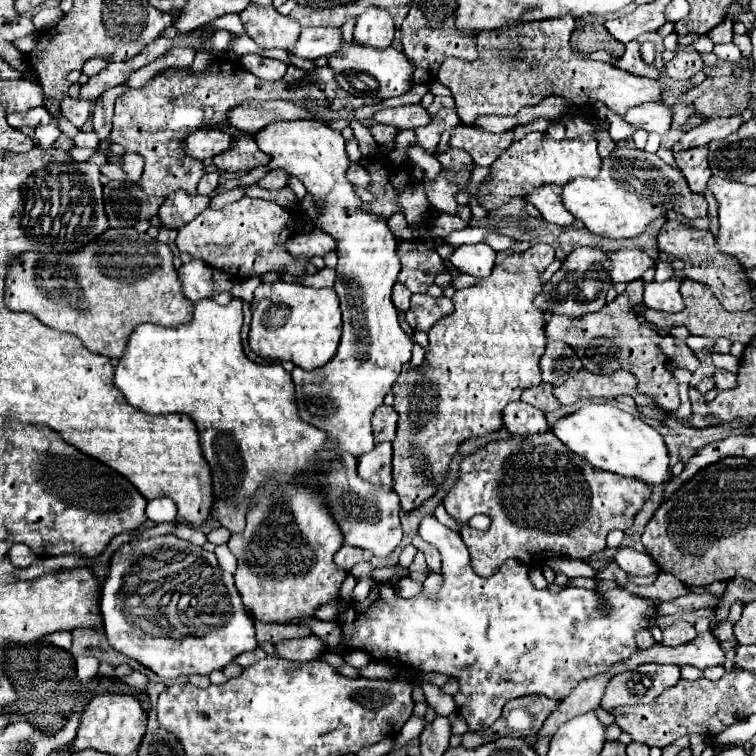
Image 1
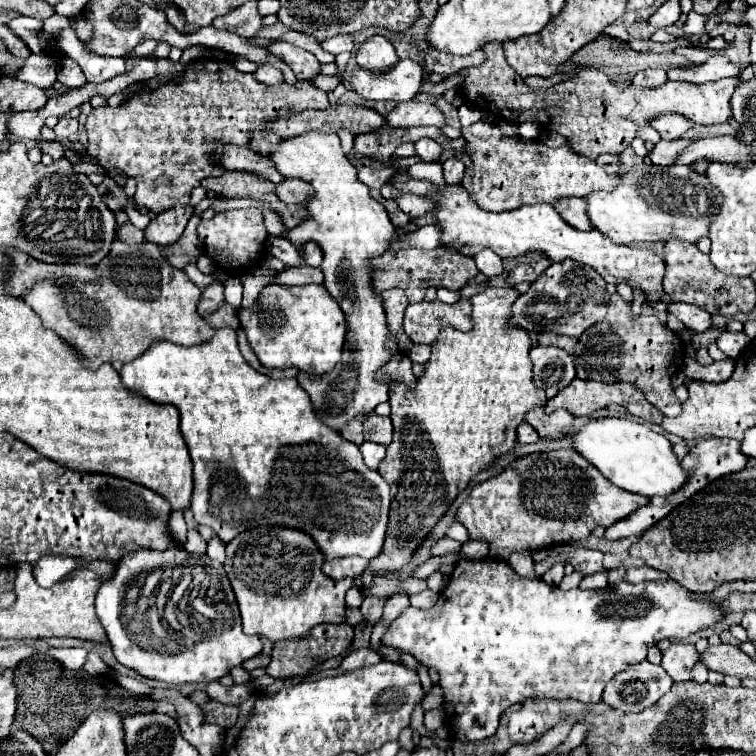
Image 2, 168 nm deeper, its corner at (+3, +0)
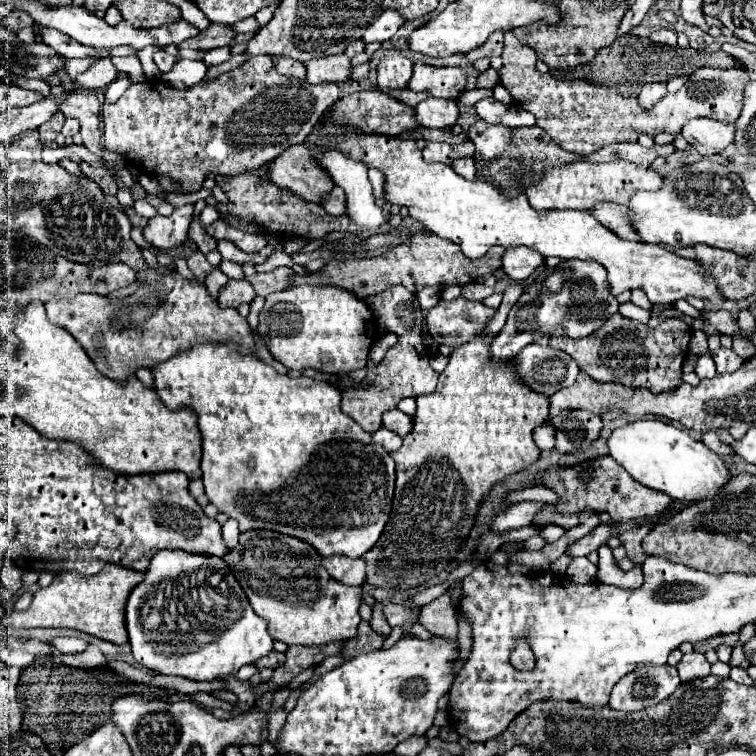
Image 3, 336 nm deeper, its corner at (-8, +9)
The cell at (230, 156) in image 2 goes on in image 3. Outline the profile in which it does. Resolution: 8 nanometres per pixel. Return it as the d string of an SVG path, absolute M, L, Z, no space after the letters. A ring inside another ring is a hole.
M291 145L281 155L271 159L267 165L267 177L299 197L319 203L327 191L331 191L329 175L311 159L311 149L307 145Z

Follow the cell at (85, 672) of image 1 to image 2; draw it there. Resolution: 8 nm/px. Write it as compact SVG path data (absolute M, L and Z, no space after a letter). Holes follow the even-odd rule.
M50 648L46 654L52 656L54 660L58 660L68 670L80 670L86 662L88 650L84 650L84 648Z

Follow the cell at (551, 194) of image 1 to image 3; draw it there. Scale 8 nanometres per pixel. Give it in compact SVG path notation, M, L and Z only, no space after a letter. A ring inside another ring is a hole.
M599 201L595 203L595 207L589 211L601 225L605 225L607 229L611 229L613 233L617 233L623 239L631 239L631 241L639 241L639 235L635 235L635 229L627 223L627 209L619 203L611 203L611 201Z

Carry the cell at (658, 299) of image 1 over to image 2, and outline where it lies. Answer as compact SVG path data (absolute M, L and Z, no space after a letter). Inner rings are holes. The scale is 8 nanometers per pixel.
M674 302L674 304L668 304L668 312L674 314L684 326L688 326L694 332L706 332L712 328L712 320L710 320L708 312L700 310L698 306Z

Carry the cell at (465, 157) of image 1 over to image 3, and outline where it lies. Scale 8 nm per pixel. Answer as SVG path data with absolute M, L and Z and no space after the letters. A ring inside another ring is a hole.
M461 157L455 159L455 163L451 165L459 175L463 175L465 179L475 179L475 161L473 157Z

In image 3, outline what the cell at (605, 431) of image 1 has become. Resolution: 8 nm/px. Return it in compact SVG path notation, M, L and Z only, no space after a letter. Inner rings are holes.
M639 419L611 431L607 447L609 455L625 467L635 481L647 485L649 489L663 491L683 503L711 499L711 495L715 495L715 491L719 491L719 487L723 487L723 483L731 477L717 453L693 439L687 431L659 419Z

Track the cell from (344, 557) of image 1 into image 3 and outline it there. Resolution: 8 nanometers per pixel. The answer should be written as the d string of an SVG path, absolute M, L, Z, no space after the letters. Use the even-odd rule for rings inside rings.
M333 555L333 557L325 557L323 565L333 579L345 585L361 585L365 579L365 571L367 571L365 569L367 561L363 557L351 559L345 555Z

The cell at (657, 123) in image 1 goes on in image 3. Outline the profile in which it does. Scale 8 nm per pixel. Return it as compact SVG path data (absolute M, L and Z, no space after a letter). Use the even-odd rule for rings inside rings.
M707 117L691 119L683 129L681 135L705 157L721 153L735 137L735 123L721 123Z

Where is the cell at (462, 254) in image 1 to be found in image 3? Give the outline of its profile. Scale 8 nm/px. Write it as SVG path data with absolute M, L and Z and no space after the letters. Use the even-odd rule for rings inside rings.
M513 247L513 249L507 249L503 253L503 271L515 281L523 281L543 261L545 261L543 255L539 255L537 251L531 251L527 247Z

